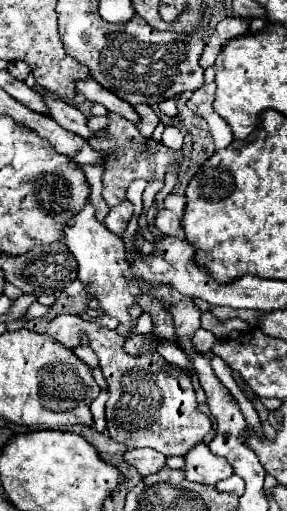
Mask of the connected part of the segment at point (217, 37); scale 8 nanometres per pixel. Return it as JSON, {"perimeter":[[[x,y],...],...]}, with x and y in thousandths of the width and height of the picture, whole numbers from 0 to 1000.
{"perimeter":[[[780,35],[774,43],[760,43],[753,59],[725,74],[725,86],[711,90],[711,102],[704,102],[704,114],[697,114],[697,129],[711,129],[711,133],[746,129],[753,110],[767,106],[774,90],[794,78],[808,78],[808,74],[857,70],[871,63],[864,51],[871,51],[871,43],[857,35]]]}

